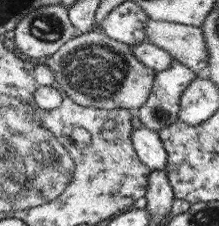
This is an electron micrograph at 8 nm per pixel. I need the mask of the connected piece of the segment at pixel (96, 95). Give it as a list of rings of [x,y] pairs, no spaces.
[[[87,32],[72,37],[60,49],[40,63],[50,67],[60,90],[74,103],[98,109],[131,109],[136,111],[146,103],[153,89],[157,71],[142,64],[131,46],[108,37],[103,32]]]

